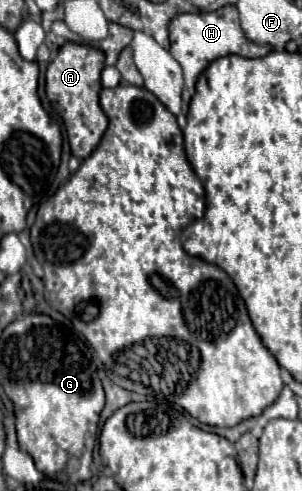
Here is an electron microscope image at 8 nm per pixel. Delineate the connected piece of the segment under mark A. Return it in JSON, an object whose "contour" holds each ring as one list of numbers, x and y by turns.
{"contour":[[66,43,46,69,46,95,66,125,70,149,78,159,86,159,108,127,108,117,100,107,100,73,104,69,104,53,90,45]]}

